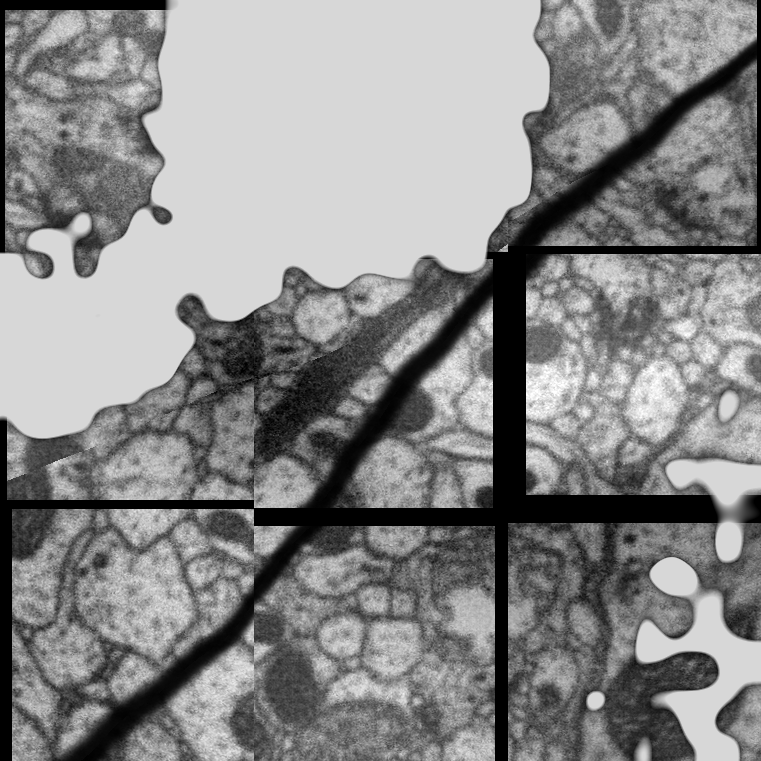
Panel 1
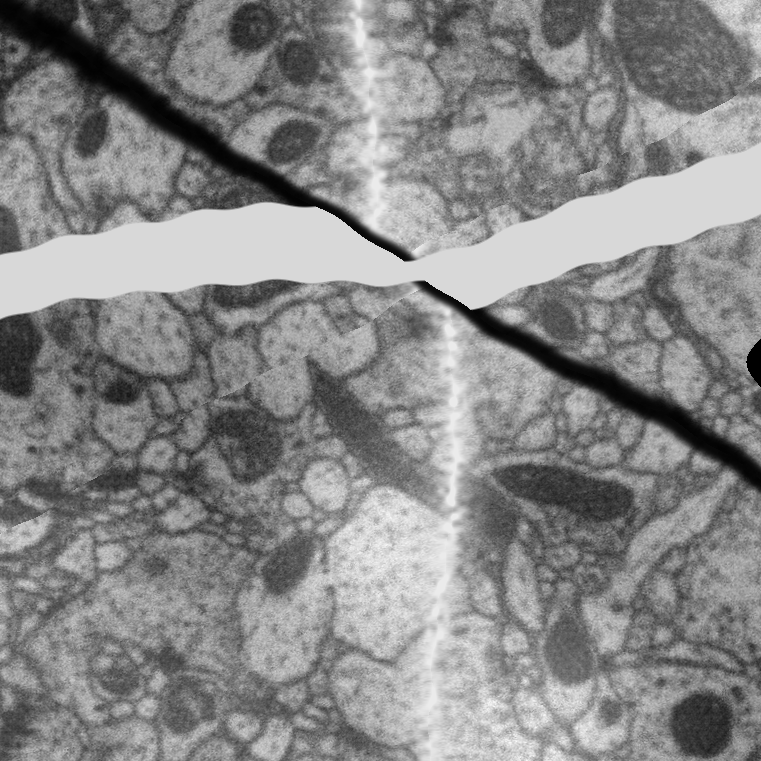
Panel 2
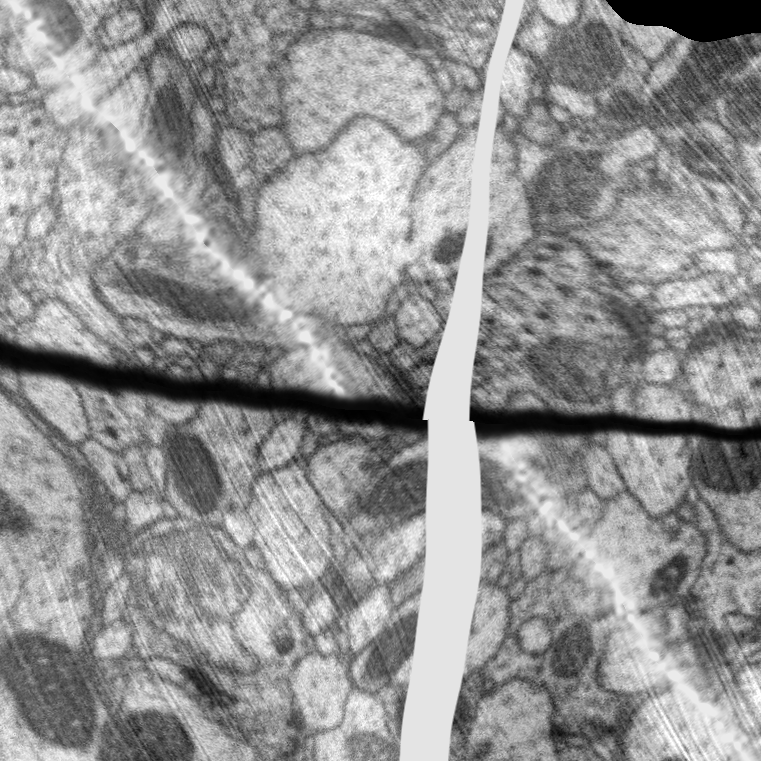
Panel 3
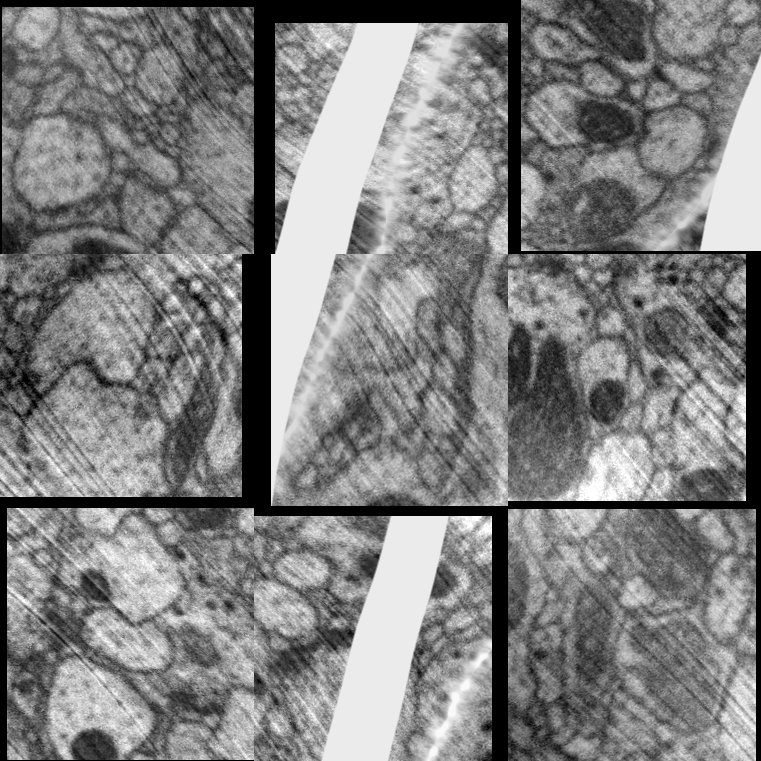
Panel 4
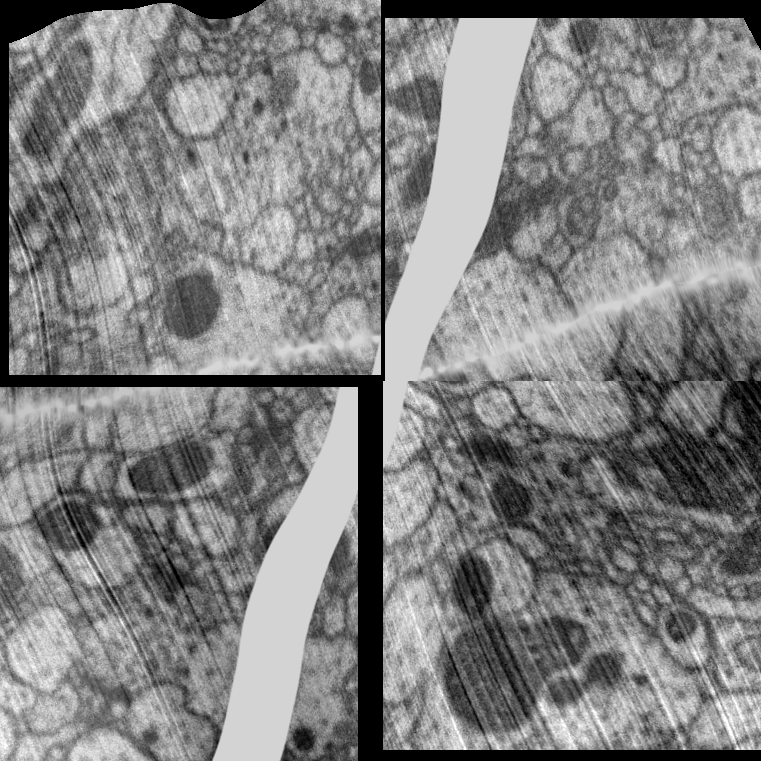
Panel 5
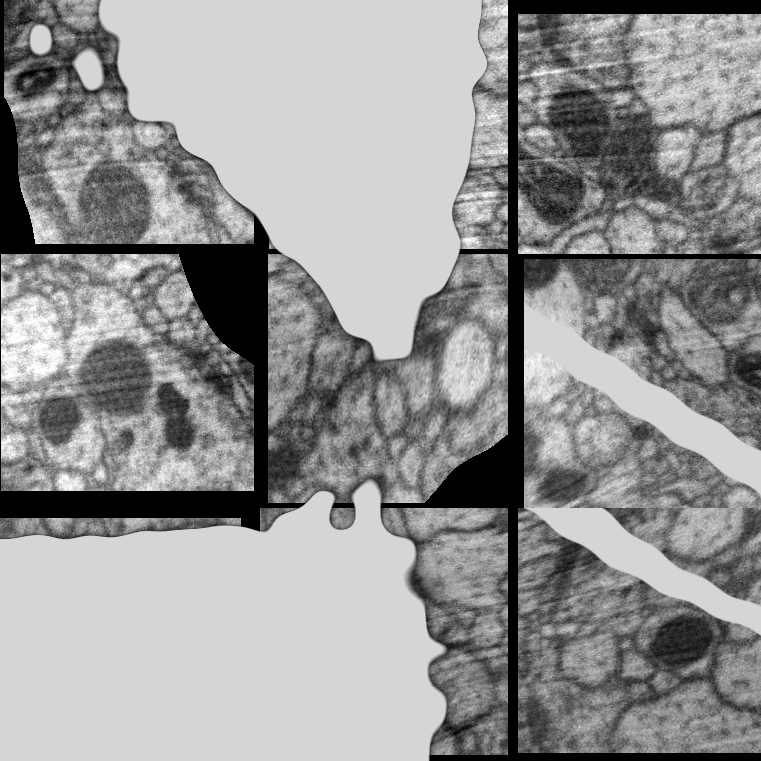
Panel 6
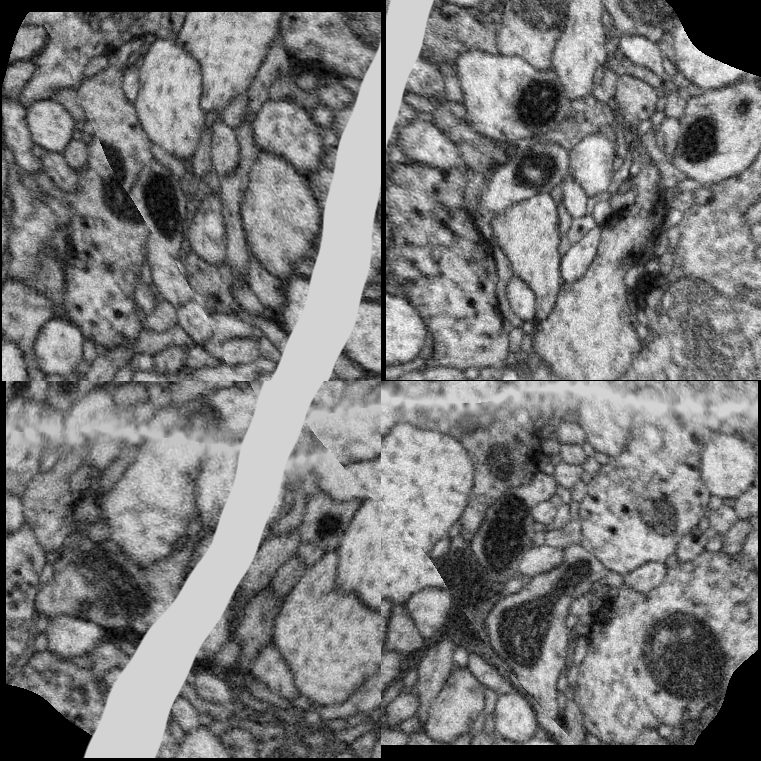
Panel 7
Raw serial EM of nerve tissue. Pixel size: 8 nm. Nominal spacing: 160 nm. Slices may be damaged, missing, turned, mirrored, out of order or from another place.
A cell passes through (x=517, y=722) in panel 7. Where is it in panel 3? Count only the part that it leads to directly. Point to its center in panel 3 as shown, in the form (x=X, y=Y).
(x=128, y=103)

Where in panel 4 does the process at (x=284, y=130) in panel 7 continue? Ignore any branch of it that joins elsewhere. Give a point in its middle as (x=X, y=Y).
(x=552, y=43)

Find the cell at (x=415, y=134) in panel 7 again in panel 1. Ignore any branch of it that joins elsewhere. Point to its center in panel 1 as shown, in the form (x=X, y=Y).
(x=342, y=637)

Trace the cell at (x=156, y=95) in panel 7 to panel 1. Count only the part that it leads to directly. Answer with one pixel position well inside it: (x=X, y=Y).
(x=152, y=477)

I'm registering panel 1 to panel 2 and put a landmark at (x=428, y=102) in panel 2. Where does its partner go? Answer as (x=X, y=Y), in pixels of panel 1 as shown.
(x=408, y=645)

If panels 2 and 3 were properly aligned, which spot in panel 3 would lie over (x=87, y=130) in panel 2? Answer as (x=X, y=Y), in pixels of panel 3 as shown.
(x=687, y=566)

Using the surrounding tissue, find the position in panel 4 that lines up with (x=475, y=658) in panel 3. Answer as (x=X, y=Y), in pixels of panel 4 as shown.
(x=541, y=125)

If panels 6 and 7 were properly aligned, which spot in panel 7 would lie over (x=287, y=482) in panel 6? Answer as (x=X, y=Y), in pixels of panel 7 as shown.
(x=308, y=753)

